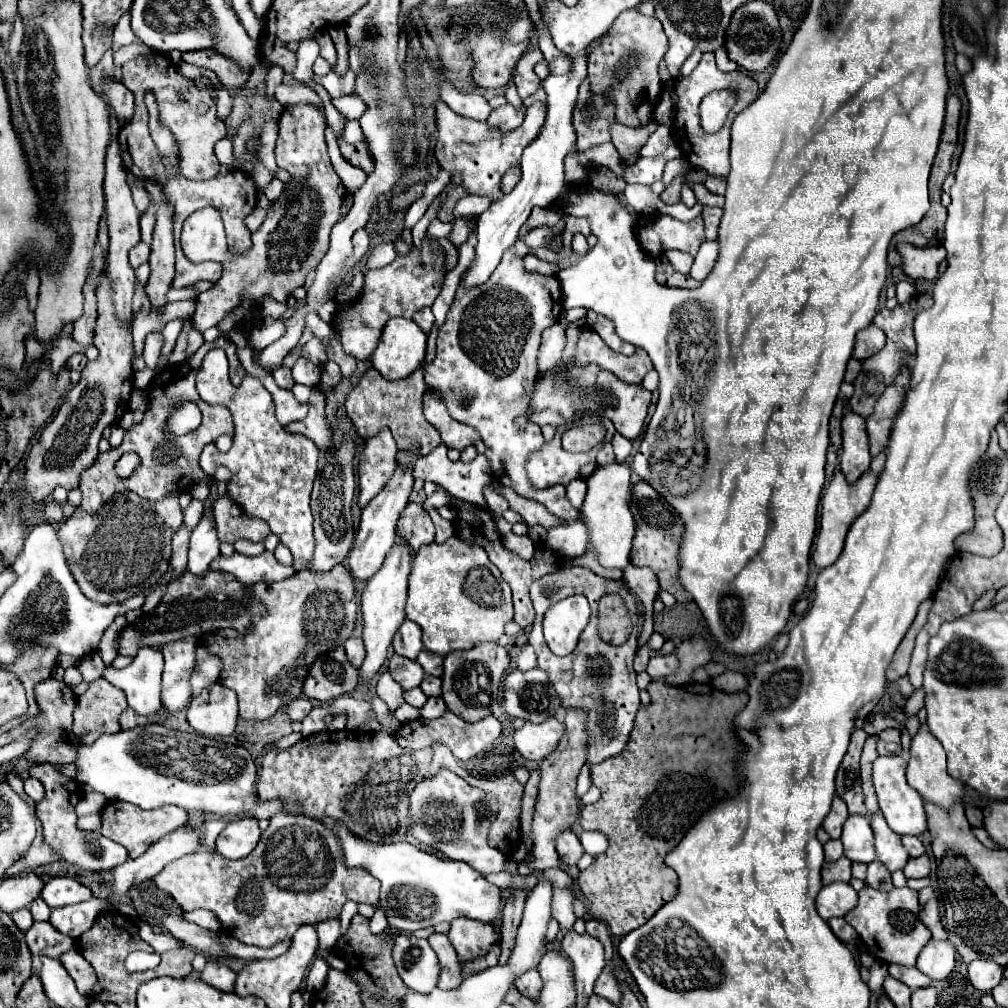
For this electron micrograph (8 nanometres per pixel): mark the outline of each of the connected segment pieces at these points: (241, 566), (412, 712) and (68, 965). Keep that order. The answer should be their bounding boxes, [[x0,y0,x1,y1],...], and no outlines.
[[211,552,295,584],[391,704,419,724],[59,950,97,996]]

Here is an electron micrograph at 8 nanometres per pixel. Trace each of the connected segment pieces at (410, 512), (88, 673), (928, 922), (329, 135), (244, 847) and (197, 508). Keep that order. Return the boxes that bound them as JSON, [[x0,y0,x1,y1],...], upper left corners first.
[[397,504,435,556],[73,650,105,698],[919,888,947,940],[325,124,367,192],[217,818,261,860],[183,500,205,528]]

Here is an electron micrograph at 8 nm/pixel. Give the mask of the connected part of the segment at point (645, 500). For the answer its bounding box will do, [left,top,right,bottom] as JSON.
[631,482,691,602]

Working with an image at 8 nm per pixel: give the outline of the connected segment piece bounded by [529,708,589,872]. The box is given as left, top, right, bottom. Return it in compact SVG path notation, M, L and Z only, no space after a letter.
M569 708L565 710L565 726L567 732L559 744L559 748L549 754L543 762L539 762L541 768L541 784L539 784L539 798L535 806L535 816L532 821L532 834L535 840L533 856L529 858L529 866L535 868L537 872L545 868L561 868L561 860L555 850L555 838L561 834L561 830L571 828L573 822L579 816L579 804L577 804L577 794L575 794L575 780L581 770L581 766L587 760L587 744L589 744L589 734L587 734L587 712L579 708Z

